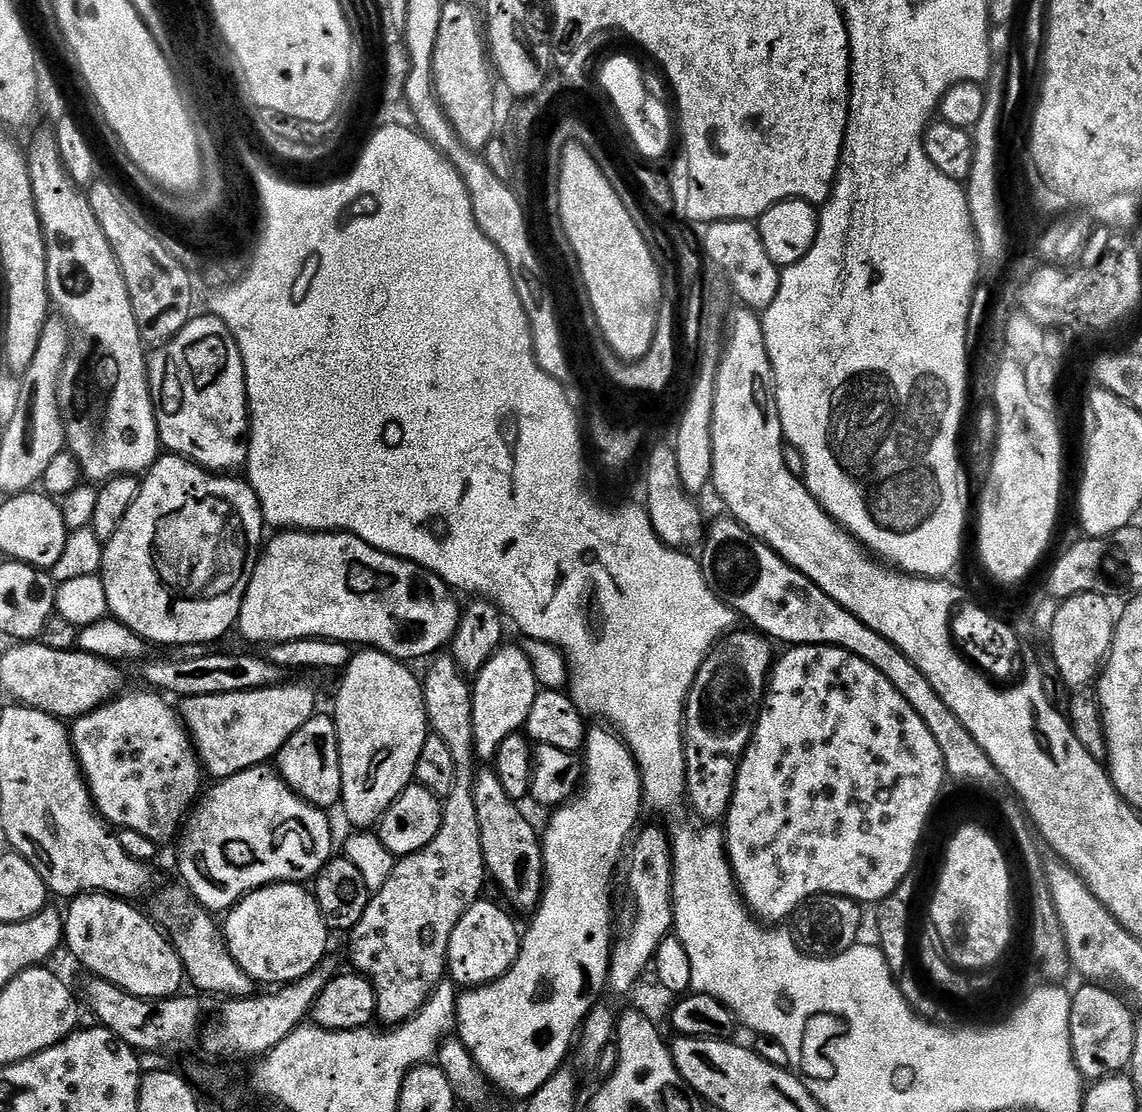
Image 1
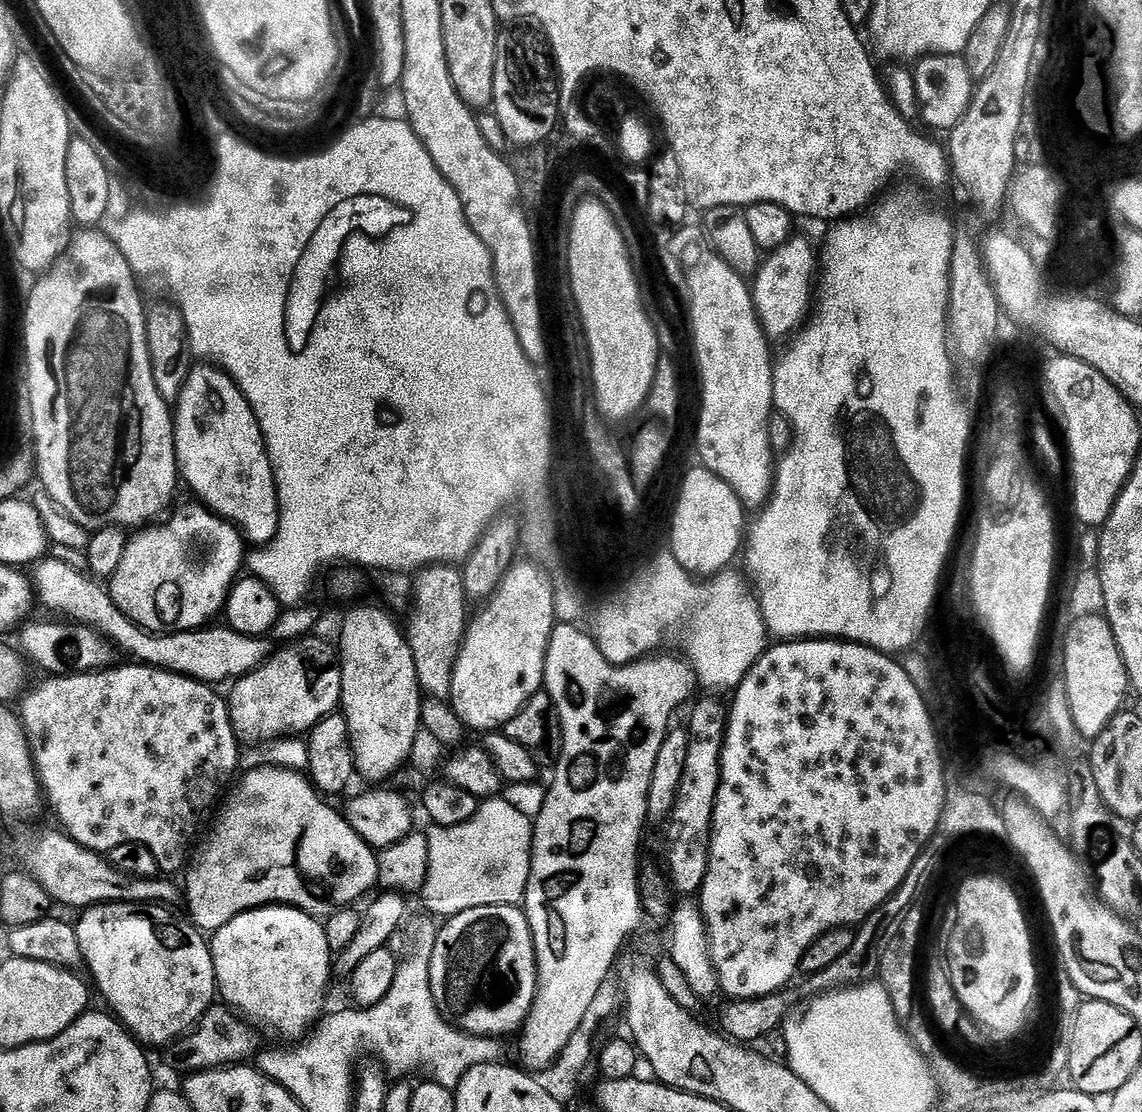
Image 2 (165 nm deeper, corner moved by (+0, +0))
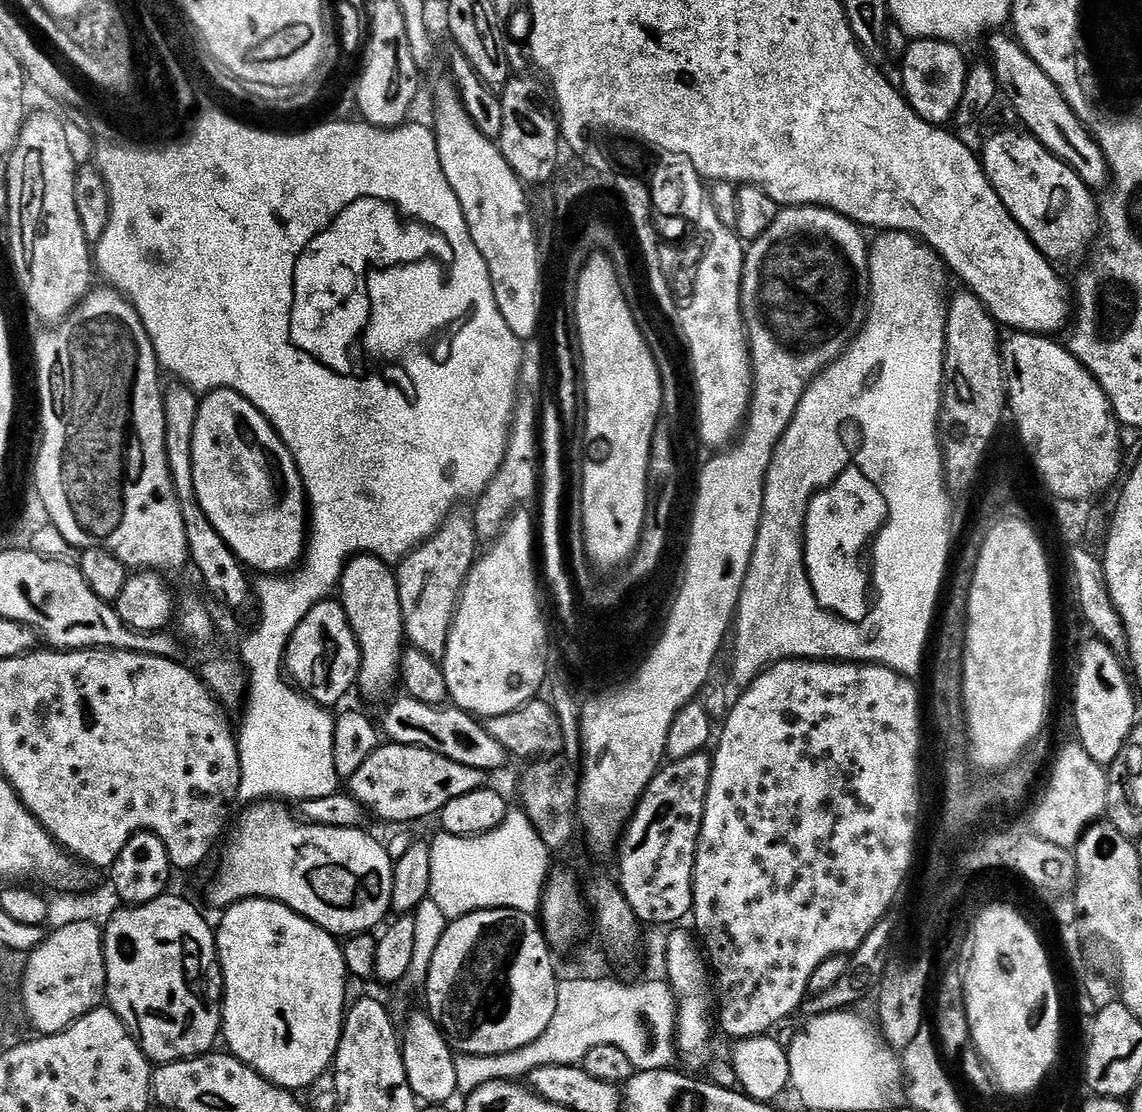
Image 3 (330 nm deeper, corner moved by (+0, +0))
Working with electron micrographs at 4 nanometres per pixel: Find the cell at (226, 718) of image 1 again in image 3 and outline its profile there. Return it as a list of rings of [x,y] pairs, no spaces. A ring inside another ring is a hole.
[[[329,598],[318,602],[314,610],[302,618],[298,630],[294,630],[288,643],[284,666],[295,687],[315,704],[329,710],[335,709],[335,704],[351,688],[357,687],[360,679],[360,647],[354,638],[354,630],[350,630],[346,610],[340,605],[339,599]]]

